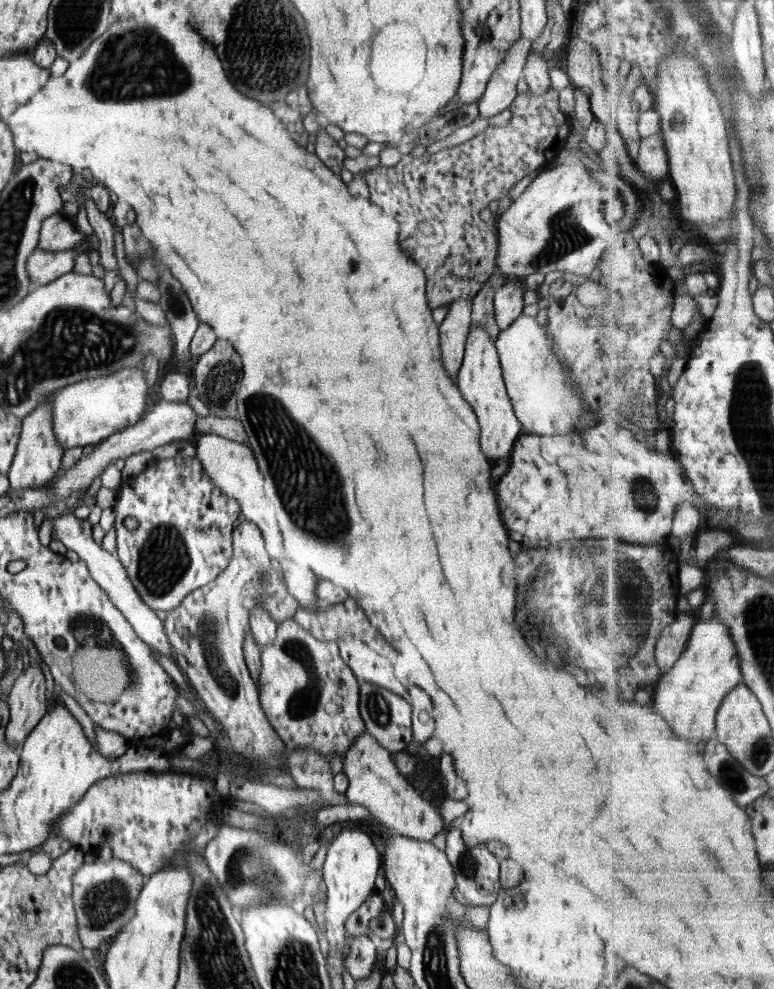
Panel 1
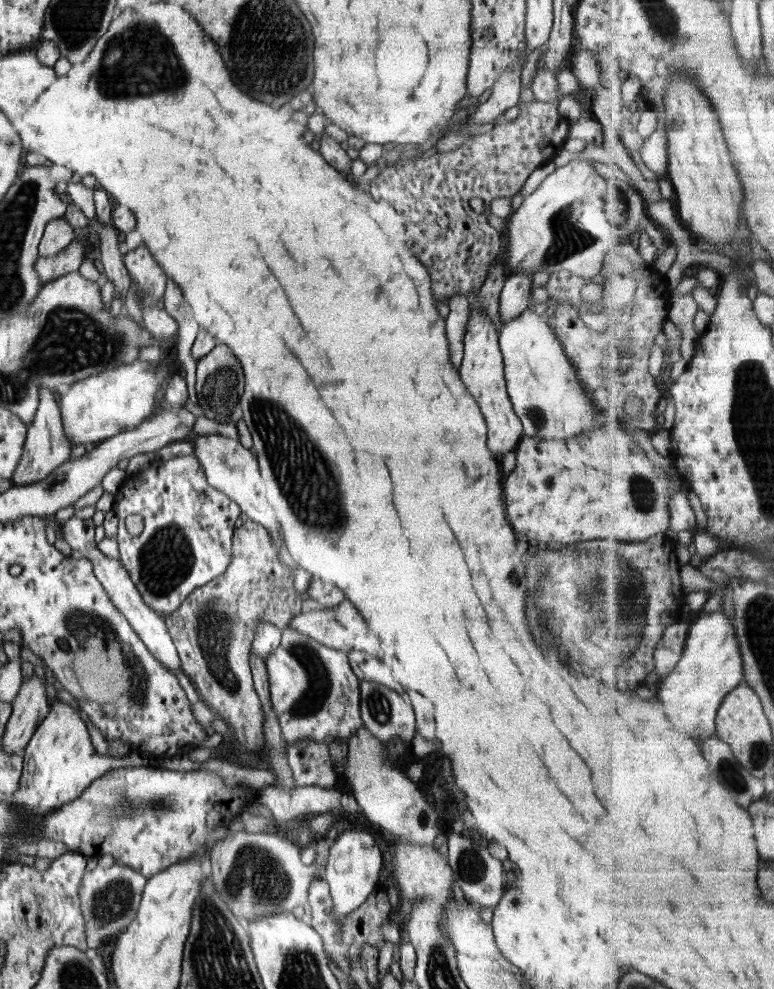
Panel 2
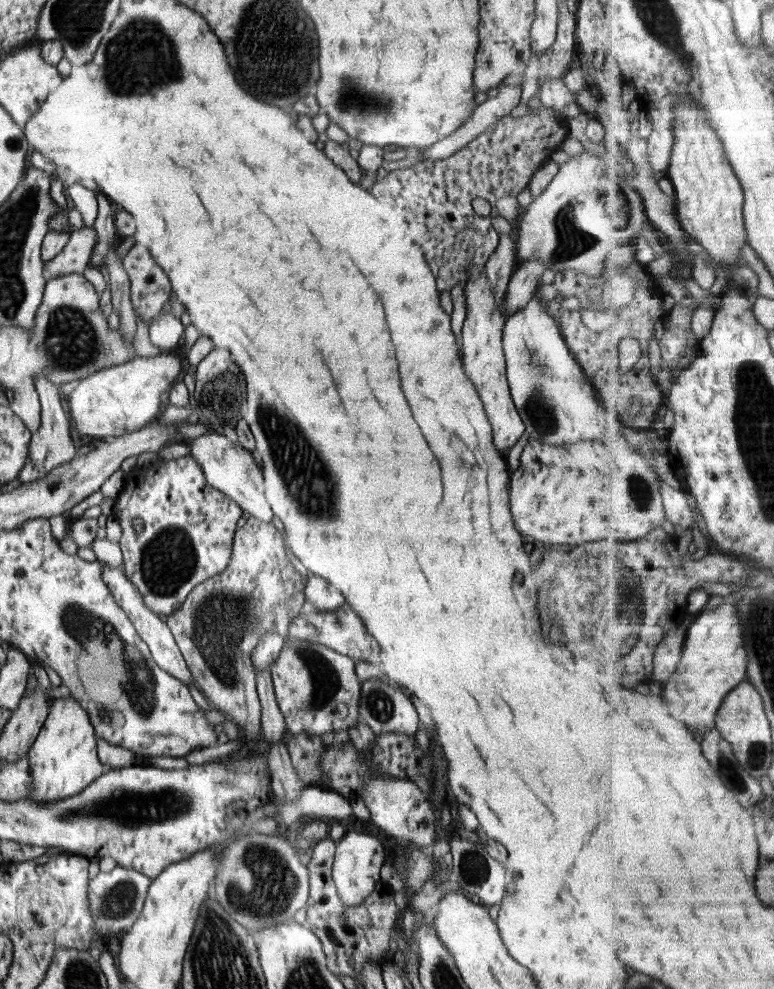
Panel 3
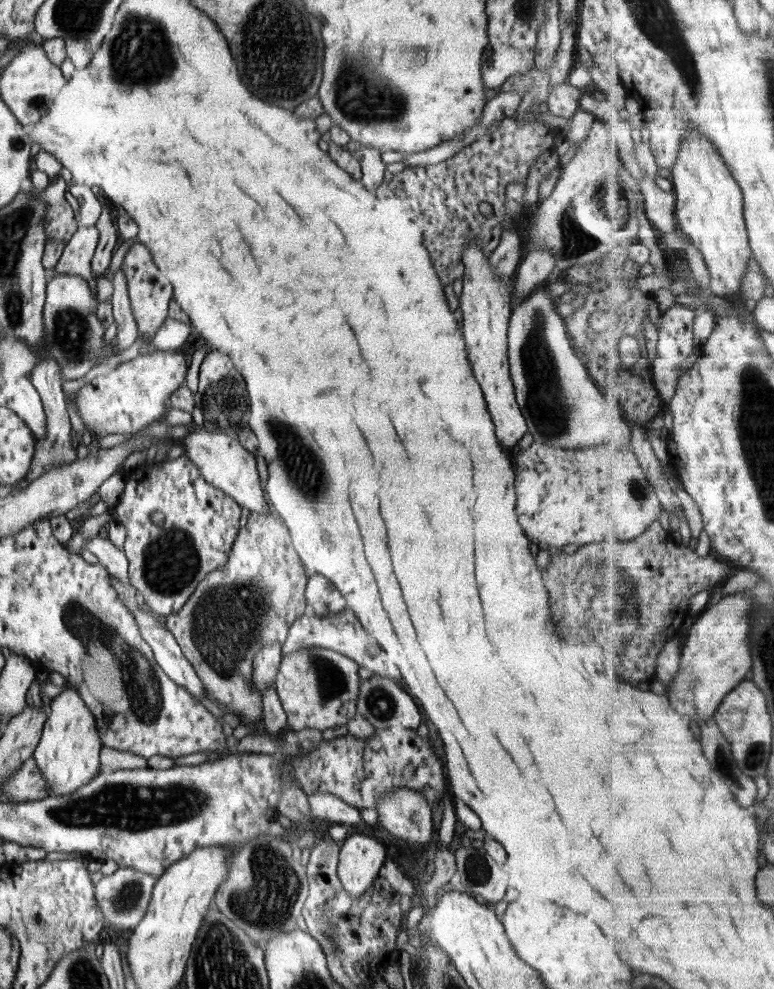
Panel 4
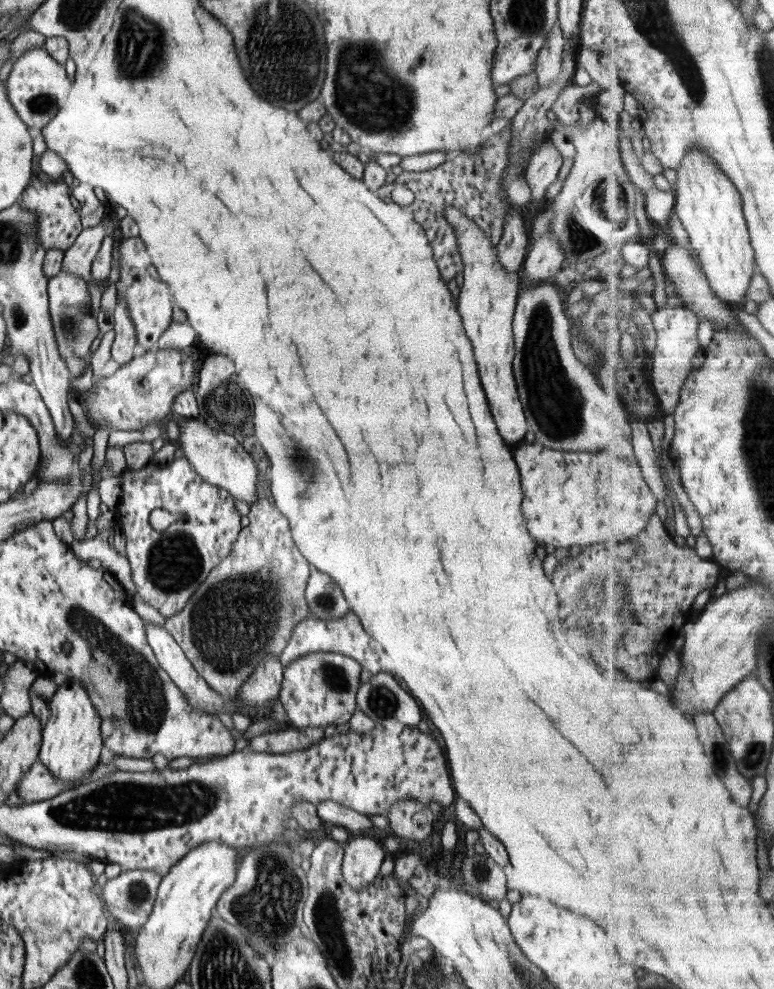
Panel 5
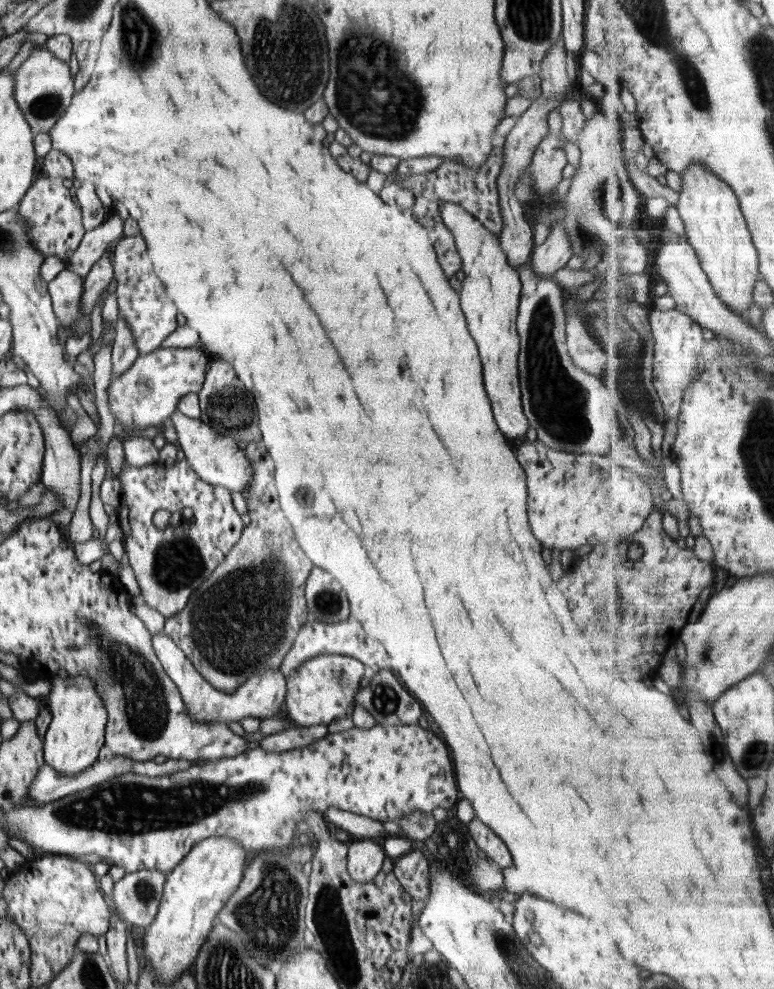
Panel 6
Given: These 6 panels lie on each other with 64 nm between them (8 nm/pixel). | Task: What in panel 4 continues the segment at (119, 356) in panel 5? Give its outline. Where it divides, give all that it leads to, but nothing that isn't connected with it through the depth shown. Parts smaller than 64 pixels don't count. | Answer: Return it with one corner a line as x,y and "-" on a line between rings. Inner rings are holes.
122,269
112,276
112,284
114,284
114,291
111,302
117,328
114,345
116,345
116,351
123,352
137,340
138,329
130,306
126,277
122,274

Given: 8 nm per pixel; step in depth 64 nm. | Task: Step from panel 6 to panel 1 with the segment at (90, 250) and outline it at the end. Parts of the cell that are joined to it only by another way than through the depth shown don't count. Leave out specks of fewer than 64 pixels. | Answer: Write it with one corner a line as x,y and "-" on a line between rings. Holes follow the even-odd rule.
36,247
34,253
28,255
28,261
26,261
26,272
30,278
31,290
36,290
74,270
76,253
76,248
64,251
45,251

